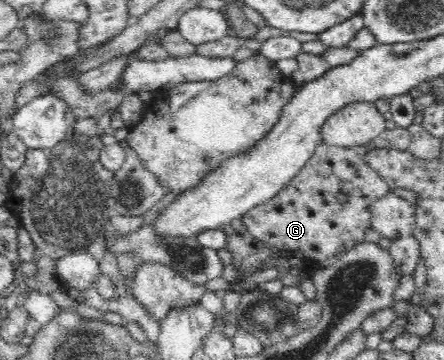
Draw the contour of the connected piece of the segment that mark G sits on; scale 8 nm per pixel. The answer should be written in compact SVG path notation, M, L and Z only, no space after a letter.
M399 127L386 129L377 139L369 141L368 145L340 147L322 140L315 147L315 153L309 157L307 164L291 180L291 183L276 193L275 197L248 209L240 218L241 222L252 237L272 249L289 251L290 255L293 251L301 251L307 259L306 269L308 265L317 265L319 268L329 267L355 245L365 242L365 231L371 227L371 206L375 200L385 197L391 191L389 183L365 162L365 155L370 149L379 149L379 147L409 150L410 141L411 135L408 129Z

